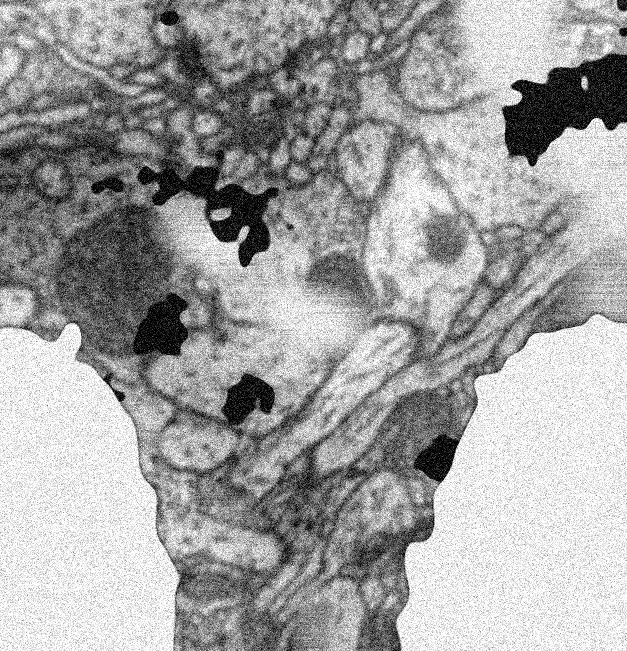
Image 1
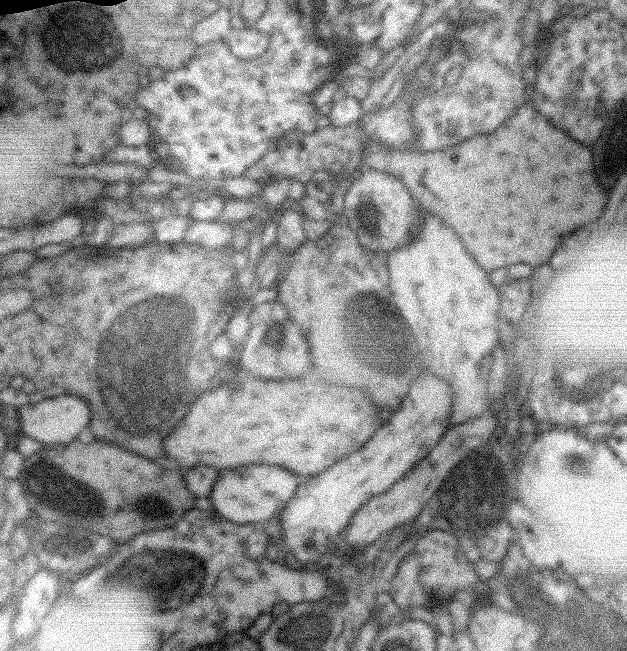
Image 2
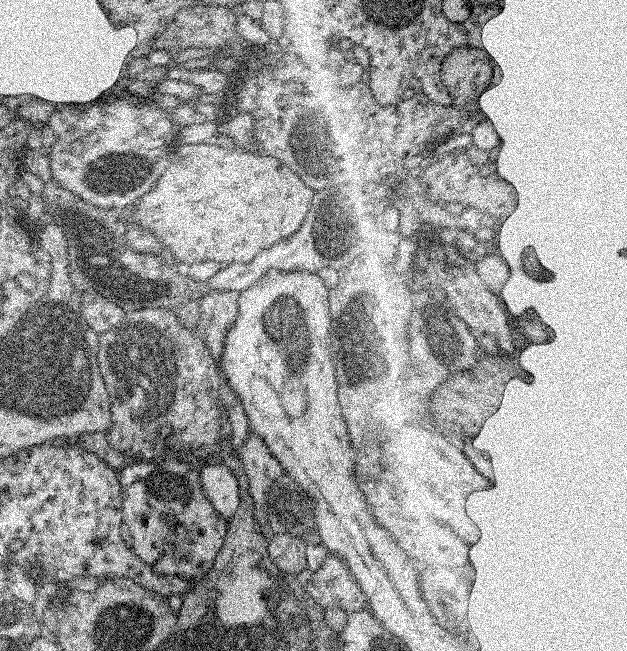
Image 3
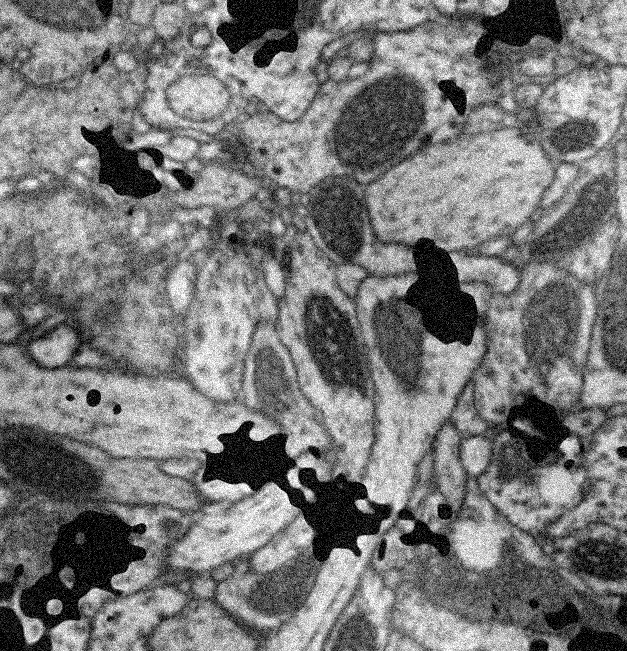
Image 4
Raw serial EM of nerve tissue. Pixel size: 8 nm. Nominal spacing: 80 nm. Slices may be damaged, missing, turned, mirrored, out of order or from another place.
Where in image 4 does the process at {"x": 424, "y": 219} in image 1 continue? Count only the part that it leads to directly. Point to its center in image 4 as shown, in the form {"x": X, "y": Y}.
{"x": 418, "y": 340}

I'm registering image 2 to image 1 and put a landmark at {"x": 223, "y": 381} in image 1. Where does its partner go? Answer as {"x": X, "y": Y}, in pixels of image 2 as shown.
{"x": 254, "y": 428}

